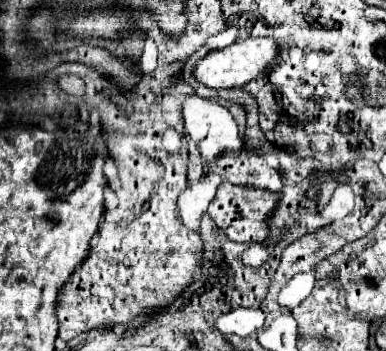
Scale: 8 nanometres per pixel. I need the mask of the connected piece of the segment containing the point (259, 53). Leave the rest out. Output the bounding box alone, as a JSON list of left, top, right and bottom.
[194,37,280,89]

